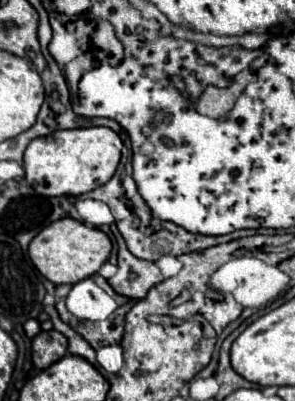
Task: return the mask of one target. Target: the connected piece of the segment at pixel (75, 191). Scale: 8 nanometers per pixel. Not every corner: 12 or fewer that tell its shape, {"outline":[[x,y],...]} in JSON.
{"outline":[[110,127],[54,131],[23,156],[38,195],[78,197],[110,181]]}

